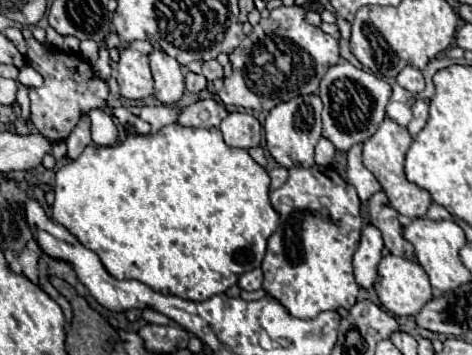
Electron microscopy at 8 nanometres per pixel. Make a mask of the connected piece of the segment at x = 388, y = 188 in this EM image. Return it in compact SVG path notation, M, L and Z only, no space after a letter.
M385 118L383 124L377 128L377 132L363 144L363 164L367 170L373 172L373 176L379 180L379 184L383 186L383 192L387 194L391 206L409 218L419 218L427 212L429 204L431 204L431 196L427 190L419 188L417 184L411 184L405 178L405 152L411 146L411 136L407 132L407 128L399 126L397 122L393 122L391 118Z

